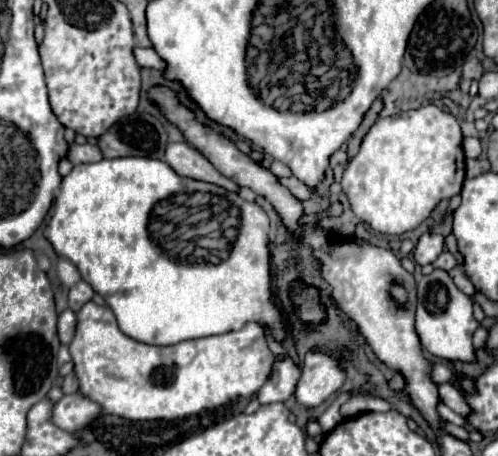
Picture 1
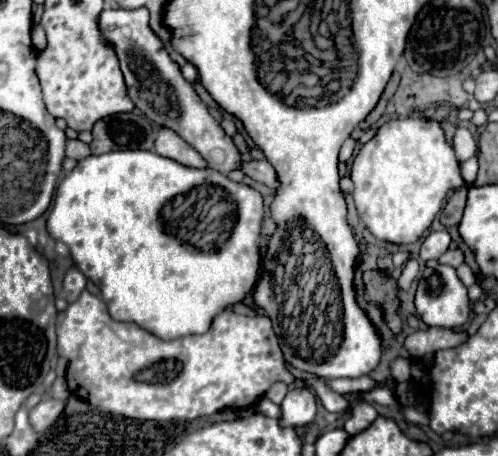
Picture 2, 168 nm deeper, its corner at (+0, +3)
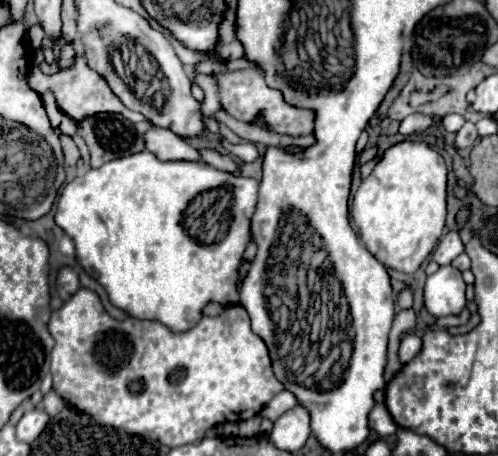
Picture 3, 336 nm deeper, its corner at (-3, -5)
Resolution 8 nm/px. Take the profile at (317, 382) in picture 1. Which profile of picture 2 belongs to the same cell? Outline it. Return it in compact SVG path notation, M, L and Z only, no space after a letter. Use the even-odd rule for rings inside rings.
M295 388L285 396L281 408L283 416L279 422L283 426L305 426L315 418L317 398L309 388Z

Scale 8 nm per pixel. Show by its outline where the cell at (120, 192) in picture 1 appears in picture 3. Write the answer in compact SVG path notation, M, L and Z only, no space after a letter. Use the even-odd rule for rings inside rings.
M142 150L134 156L124 156L118 160L110 160L98 170L88 170L84 176L76 176L72 182L68 182L58 198L58 208L56 208L56 224L74 240L76 244L76 256L82 264L82 268L106 288L108 298L114 306L126 310L134 318L148 318L148 320L158 320L166 324L174 332L184 332L192 328L200 318L202 318L202 308L208 302L218 302L222 306L232 306L238 302L238 268L242 262L242 254L250 242L250 218L256 208L256 198L258 198L258 180L254 178L244 178L236 176L230 172L216 170L208 166L206 162L188 162L188 160L168 160L162 162L158 160L152 152ZM204 184L218 184L208 190L208 198L204 200ZM214 232L214 238L208 240L208 234Z

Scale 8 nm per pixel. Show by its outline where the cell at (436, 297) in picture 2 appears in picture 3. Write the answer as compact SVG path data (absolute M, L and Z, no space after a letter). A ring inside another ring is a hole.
M440 266L438 272L428 276L424 288L424 306L426 310L440 318L448 314L460 314L466 304L464 296L466 284L462 274L454 266Z

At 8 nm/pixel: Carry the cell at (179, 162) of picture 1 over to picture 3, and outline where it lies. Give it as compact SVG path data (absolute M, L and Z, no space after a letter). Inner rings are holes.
M152 126L146 134L146 148L158 158L158 160L200 160L200 154L196 148L188 146L178 134Z

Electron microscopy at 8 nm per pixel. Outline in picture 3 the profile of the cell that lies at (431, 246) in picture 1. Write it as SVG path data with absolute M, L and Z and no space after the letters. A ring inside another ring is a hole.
M448 232L448 234L440 240L440 244L436 246L432 258L434 258L440 266L444 266L444 264L450 264L450 262L452 262L456 256L460 256L462 252L464 252L464 244L462 244L458 232Z

